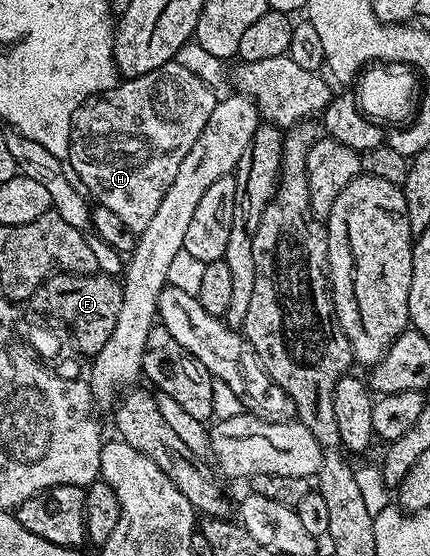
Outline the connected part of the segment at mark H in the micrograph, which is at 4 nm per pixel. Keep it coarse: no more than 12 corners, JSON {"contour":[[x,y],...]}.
{"contour":[[176,62],[88,97],[69,171],[140,233],[212,118]]}

